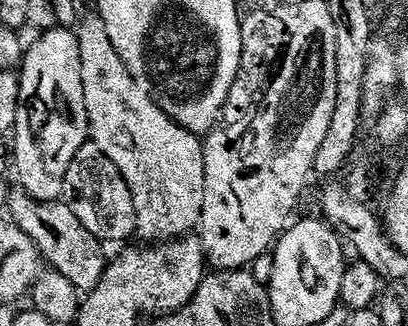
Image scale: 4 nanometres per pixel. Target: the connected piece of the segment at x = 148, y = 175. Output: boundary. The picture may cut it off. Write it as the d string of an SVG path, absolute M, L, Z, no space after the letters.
M80 16L74 25L82 56L82 84L86 92L86 112L91 141L95 142L110 160L122 172L134 200L134 212L138 216L135 237L144 244L171 242L191 235L199 227L204 211L204 185L206 168L204 167L204 144L197 135L182 128L156 101L137 84L126 64L118 56L110 36L106 32L106 20L99 16Z

